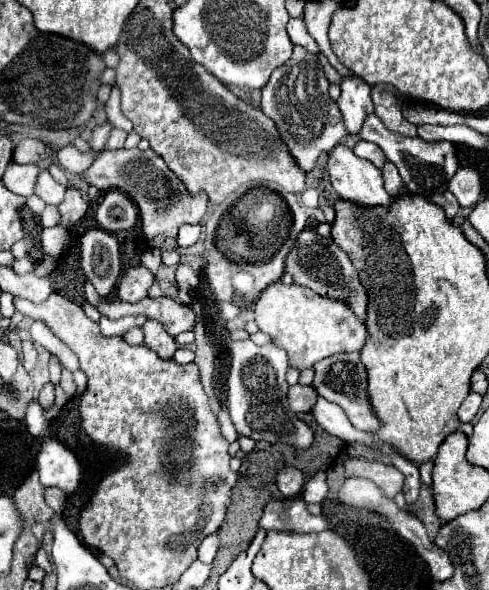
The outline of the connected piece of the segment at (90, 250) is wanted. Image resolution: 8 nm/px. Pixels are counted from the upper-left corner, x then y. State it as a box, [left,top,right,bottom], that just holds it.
[80,230,123,298]

